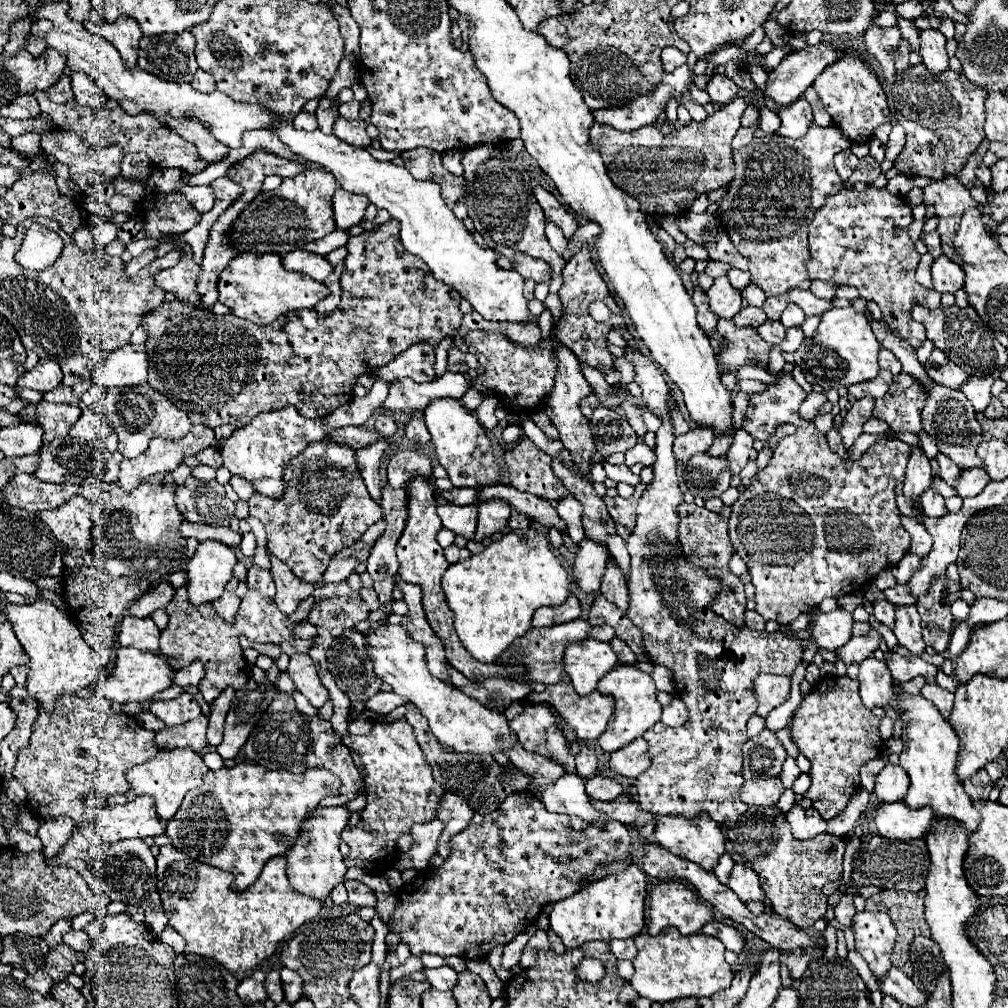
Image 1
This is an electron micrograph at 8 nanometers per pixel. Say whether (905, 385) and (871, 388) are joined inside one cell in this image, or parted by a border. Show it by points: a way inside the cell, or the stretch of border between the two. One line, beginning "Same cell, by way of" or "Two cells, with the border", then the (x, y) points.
Two cells, with the border (875, 399), (883, 398), (893, 382), (891, 372), (881, 369)

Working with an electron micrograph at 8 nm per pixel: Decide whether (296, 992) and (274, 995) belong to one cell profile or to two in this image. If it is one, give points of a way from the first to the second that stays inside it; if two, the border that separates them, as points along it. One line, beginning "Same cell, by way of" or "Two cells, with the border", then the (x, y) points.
Two cells, with the border (278, 970), (283, 984), (283, 1000)

